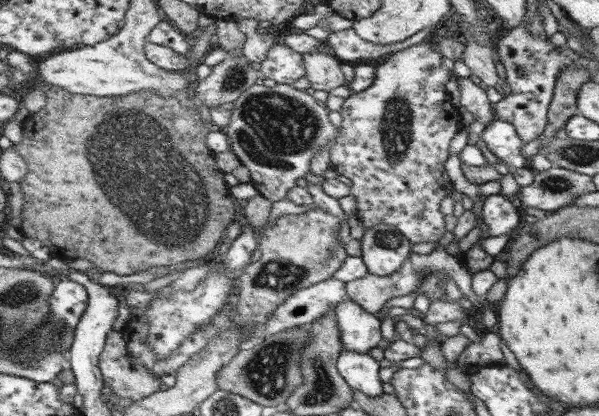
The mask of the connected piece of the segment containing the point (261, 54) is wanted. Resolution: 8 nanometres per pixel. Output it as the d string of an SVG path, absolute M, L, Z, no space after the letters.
M245 19L238 20L237 24L239 28L246 34L246 41L244 46L244 56L250 61L256 61L262 63L267 60L270 48L277 43L280 43L277 39L274 39L274 35L269 32L265 34L258 33L258 20Z

